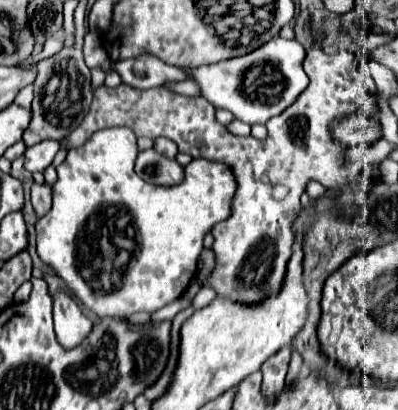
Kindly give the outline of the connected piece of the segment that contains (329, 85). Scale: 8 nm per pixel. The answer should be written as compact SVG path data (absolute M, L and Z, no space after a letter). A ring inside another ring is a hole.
M313 47L305 57L305 73L311 79L309 87L299 95L299 99L291 107L287 107L287 111L283 111L283 115L269 119L269 139L265 139L265 141L259 141L253 135L239 137L239 135L229 133L227 127L223 127L215 119L215 109L203 97L175 95L171 91L163 91L163 87L135 89L135 87L121 83L115 89L101 85L93 91L95 97L93 97L93 105L91 105L87 117L83 119L83 123L75 131L71 131L71 135L67 135L61 141L61 147L67 147L67 149L79 147L95 131L121 125L121 127L129 127L137 137L149 137L149 139L169 137L177 143L181 153L187 153L191 157L213 159L213 161L219 161L219 163L225 163L227 167L231 167L235 181L237 181L237 191L235 191L233 201L231 201L231 215L213 227L215 269L205 279L205 285L215 289L217 297L231 299L231 301L243 303L243 305L259 305L261 301L279 293L279 289L283 285L283 279L287 273L287 263L289 263L291 253L293 253L293 249L291 249L291 245L293 245L291 223L293 223L295 215L299 213L299 207L301 207L299 197L305 191L307 181L315 179L315 181L323 183L327 189L331 189L331 187L335 189L335 187L345 187L347 183L365 183L365 181L375 185L381 179L379 163L373 163L373 167L367 167L361 161L347 163L343 157L345 147L335 143L333 133L331 133L331 123L335 123L343 115L355 115L355 113L367 111L375 121L379 121L377 95L365 93L365 73L361 71L361 67L357 63L357 55L349 53L349 51L337 53L337 55L325 55L321 49ZM273 191L283 191L283 197L277 199ZM219 251L225 251L231 255L225 255L219 259Z

